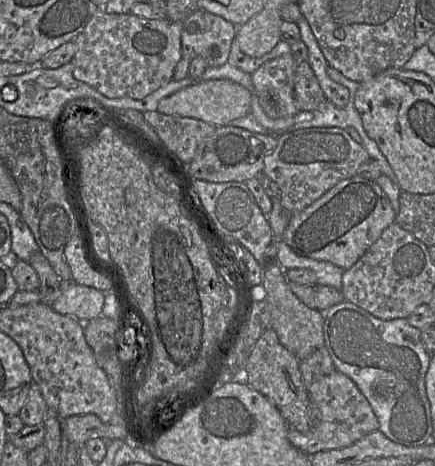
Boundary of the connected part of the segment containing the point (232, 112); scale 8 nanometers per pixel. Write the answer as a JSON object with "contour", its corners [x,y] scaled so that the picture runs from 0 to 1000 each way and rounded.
{"contour":[[[524,170],[451,174],[444,182],[372,210],[361,238],[379,247],[405,247],[462,258],[499,273],[575,245],[579,200],[563,187]]]}

